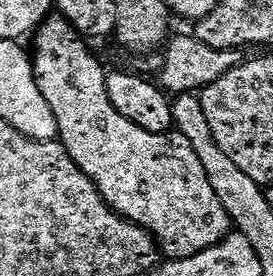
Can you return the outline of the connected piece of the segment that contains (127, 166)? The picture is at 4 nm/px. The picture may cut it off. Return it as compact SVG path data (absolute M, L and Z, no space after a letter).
M63 16L45 18L35 31L35 38L36 51L33 49L30 54L34 76L38 90L46 96L46 104L50 104L58 120L58 140L66 148L70 160L90 176L109 208L151 234L161 251L172 260L192 258L228 237L233 229L232 217L222 208L222 200L218 200L210 176L206 176L206 168L202 168L202 160L198 160L198 152L194 152L190 140L179 132L146 132L146 128L138 128L138 124L126 120L126 116L110 104L110 92L106 88L108 74L103 64L92 55L88 47L91 45Z

